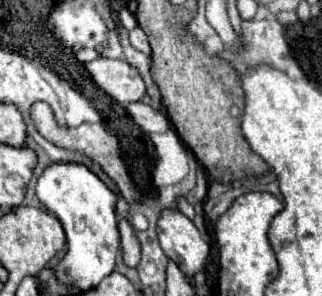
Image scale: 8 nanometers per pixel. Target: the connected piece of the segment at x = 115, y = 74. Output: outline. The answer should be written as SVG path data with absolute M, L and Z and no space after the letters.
M101 56L93 62L87 62L85 68L93 76L95 84L121 106L137 102L145 96L141 74L137 72L137 68L123 60L109 60Z

